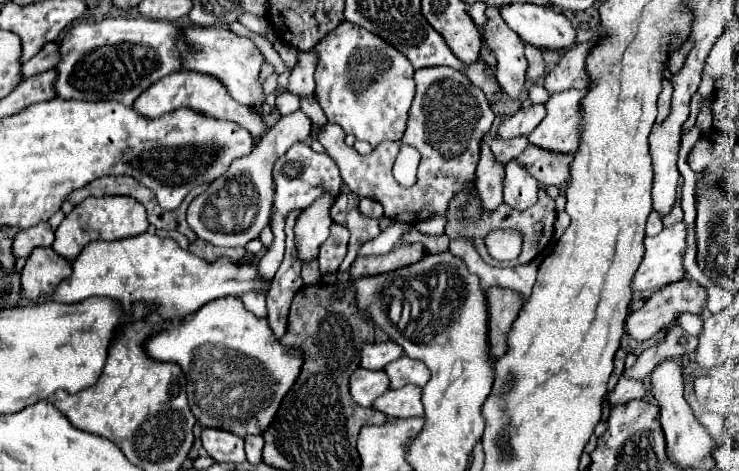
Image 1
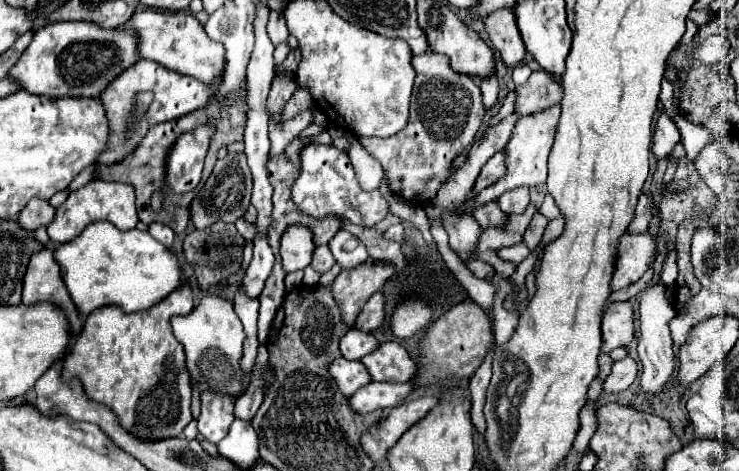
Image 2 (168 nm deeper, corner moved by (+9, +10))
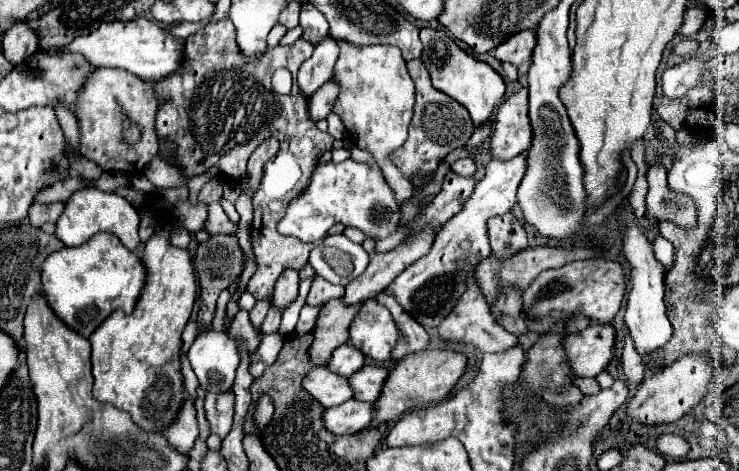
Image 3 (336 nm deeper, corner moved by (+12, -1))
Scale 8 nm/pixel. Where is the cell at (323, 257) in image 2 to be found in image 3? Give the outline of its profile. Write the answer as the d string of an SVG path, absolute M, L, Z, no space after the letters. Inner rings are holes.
M316 276L306 302L308 302L310 306L324 306L328 300L332 300L332 298L342 298L342 296L344 296L344 288L342 288L342 286L334 286L334 284L326 282L324 278Z

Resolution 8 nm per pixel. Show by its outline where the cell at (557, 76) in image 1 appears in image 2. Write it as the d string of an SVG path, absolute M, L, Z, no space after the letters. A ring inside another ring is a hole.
M537 69L531 73L529 81L515 91L517 91L515 111L519 115L531 115L559 103L563 95L563 85L561 79L551 77L551 73L547 73L545 69Z

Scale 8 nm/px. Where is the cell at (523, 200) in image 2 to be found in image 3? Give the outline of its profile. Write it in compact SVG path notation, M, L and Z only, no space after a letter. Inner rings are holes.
M508 212L488 220L488 238L494 260L502 262L512 258L516 252L528 248L528 238L524 226Z

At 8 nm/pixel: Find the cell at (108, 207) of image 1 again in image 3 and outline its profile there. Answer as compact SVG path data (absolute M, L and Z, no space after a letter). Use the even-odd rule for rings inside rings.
M86 188L86 190L74 192L72 198L66 202L66 210L62 212L62 216L56 222L56 236L64 242L64 246L80 246L98 232L110 232L110 234L118 236L120 242L128 250L136 250L136 248L140 248L138 220L140 220L140 216L138 216L136 208L132 208L132 204L128 200L124 200L122 196L108 194L98 188Z

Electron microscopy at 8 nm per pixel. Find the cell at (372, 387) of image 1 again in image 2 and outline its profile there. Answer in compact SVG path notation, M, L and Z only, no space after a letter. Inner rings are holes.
M339 357L329 365L329 373L345 397L351 397L357 389L371 383L371 375L361 361L347 361Z

